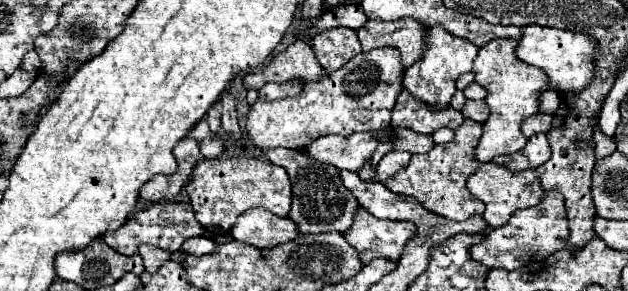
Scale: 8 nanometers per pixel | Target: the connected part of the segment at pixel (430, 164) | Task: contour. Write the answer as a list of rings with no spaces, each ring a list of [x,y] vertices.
[[[466,118],[464,124],[460,128],[456,128],[456,136],[452,142],[436,144],[430,152],[412,156],[406,170],[402,170],[402,174],[396,174],[394,178],[390,178],[390,182],[386,182],[388,190],[392,190],[396,194],[414,196],[414,198],[418,198],[418,202],[424,204],[424,208],[428,208],[434,214],[446,216],[450,220],[462,222],[474,214],[482,214],[484,202],[474,198],[470,194],[470,190],[466,188],[466,180],[482,166],[474,156],[480,136],[482,136],[482,124]]]

